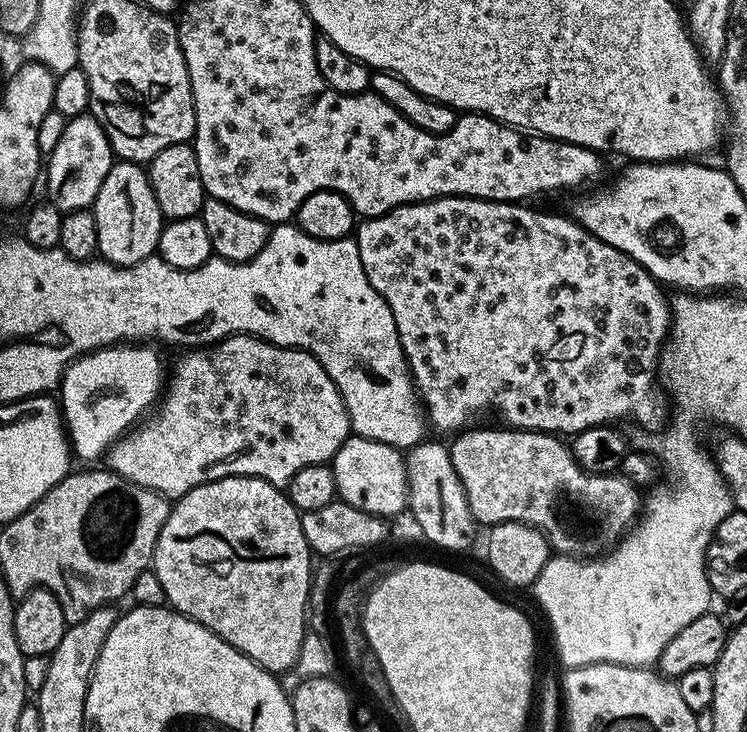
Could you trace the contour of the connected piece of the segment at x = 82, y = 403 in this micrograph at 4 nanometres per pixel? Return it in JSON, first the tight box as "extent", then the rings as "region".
{"extent":[58,342,166,461],"region":[[[121,342],[110,348],[87,352],[73,360],[64,371],[58,389],[58,403],[64,418],[66,436],[77,461],[96,460],[99,456],[101,459],[125,432],[141,423],[149,409],[159,401],[166,380],[166,364],[164,368],[159,354],[152,348],[155,347],[144,342]]]}

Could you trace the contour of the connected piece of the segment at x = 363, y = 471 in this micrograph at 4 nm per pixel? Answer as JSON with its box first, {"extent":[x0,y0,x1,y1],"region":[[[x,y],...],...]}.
{"extent":[330,434,408,518],"region":[[[355,434],[336,451],[330,465],[336,496],[343,503],[354,506],[375,516],[391,518],[408,508],[408,475],[404,461],[405,453],[386,442],[374,442]]]}

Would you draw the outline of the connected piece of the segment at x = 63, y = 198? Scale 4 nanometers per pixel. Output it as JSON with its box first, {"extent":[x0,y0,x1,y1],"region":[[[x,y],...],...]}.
{"extent":[46,114,113,214],"region":[[[91,114],[69,119],[65,129],[62,130],[61,138],[58,139],[58,144],[46,156],[47,203],[54,205],[61,214],[91,209],[113,163],[112,147],[98,121]]]}

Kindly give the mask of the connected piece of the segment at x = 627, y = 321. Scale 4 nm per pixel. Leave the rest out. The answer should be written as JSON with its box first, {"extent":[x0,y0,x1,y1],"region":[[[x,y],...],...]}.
{"extent":[354,196,670,434],"region":[[[440,196],[418,204],[403,204],[381,216],[361,219],[355,225],[354,239],[358,258],[362,258],[362,270],[366,270],[370,286],[374,286],[386,306],[390,306],[390,314],[394,314],[394,326],[398,326],[398,338],[427,423],[440,432],[459,434],[475,421],[472,419],[479,412],[493,408],[507,427],[522,428],[525,432],[575,434],[616,422],[612,420],[633,420],[644,428],[663,429],[670,416],[670,400],[658,383],[656,371],[660,350],[670,331],[670,304],[666,296],[664,300],[665,291],[634,258],[622,254],[622,250],[614,250],[614,246],[602,242],[567,215],[555,216],[552,212],[528,207],[532,206],[524,202]]]}

